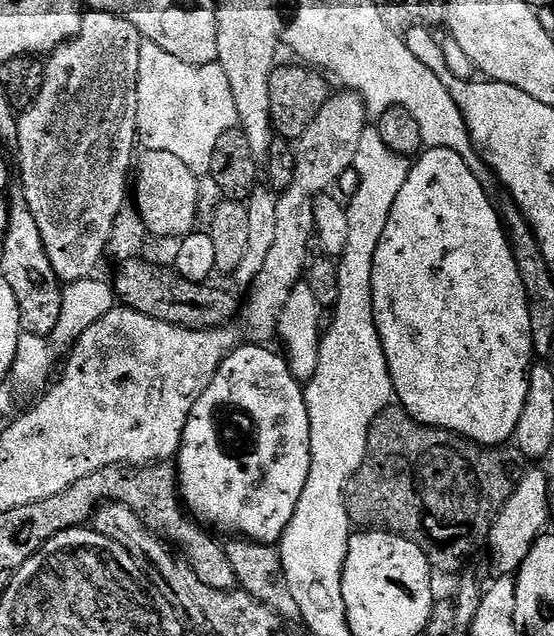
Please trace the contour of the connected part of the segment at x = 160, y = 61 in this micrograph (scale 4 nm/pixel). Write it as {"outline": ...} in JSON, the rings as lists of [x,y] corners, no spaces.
{"outline":[[[145,41],[139,51],[137,139],[145,149],[167,151],[198,175],[208,174],[211,151],[227,131],[238,128],[235,97],[221,66],[192,65]]]}

